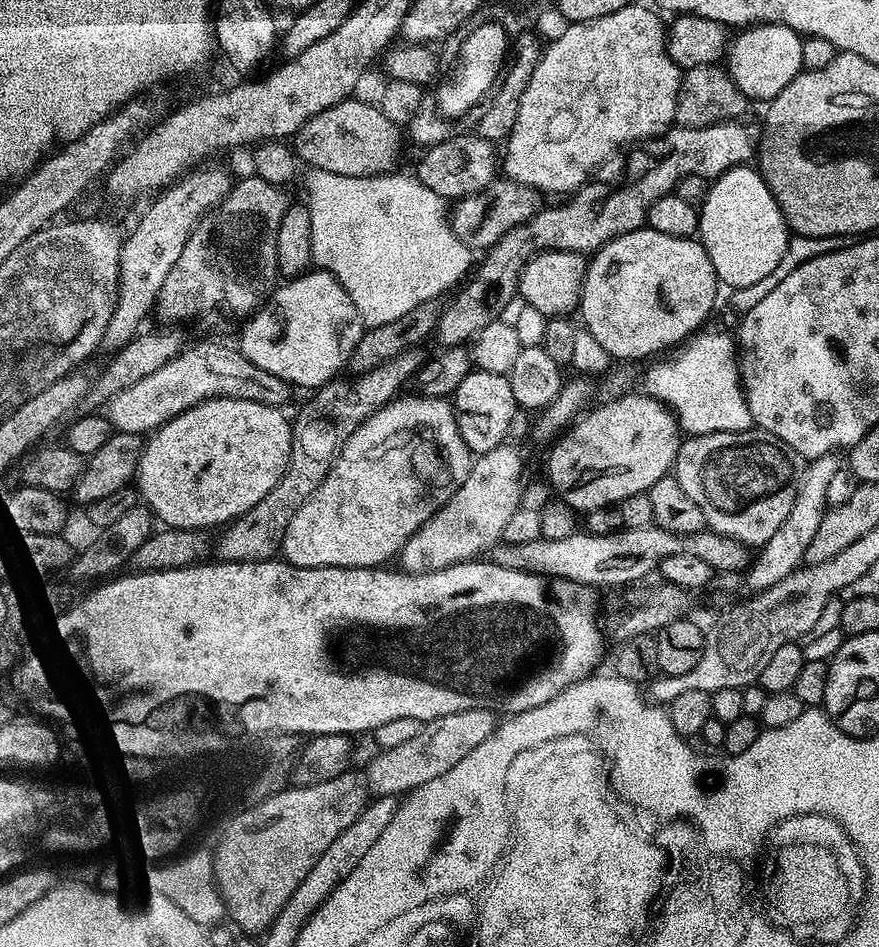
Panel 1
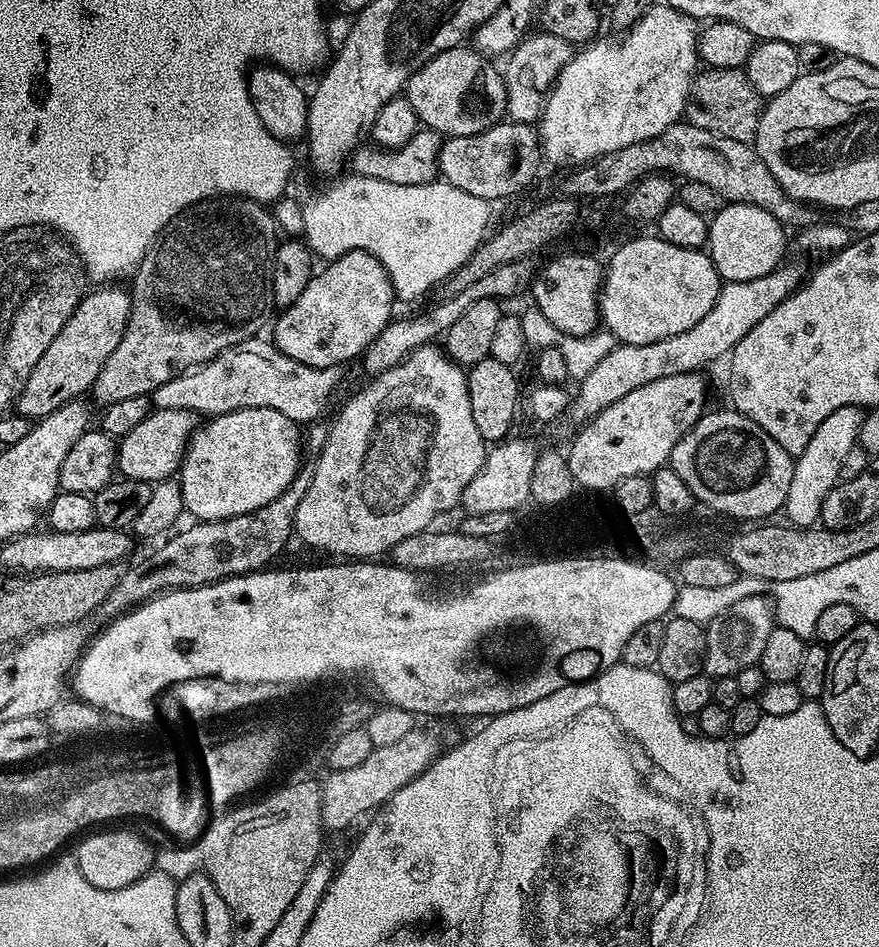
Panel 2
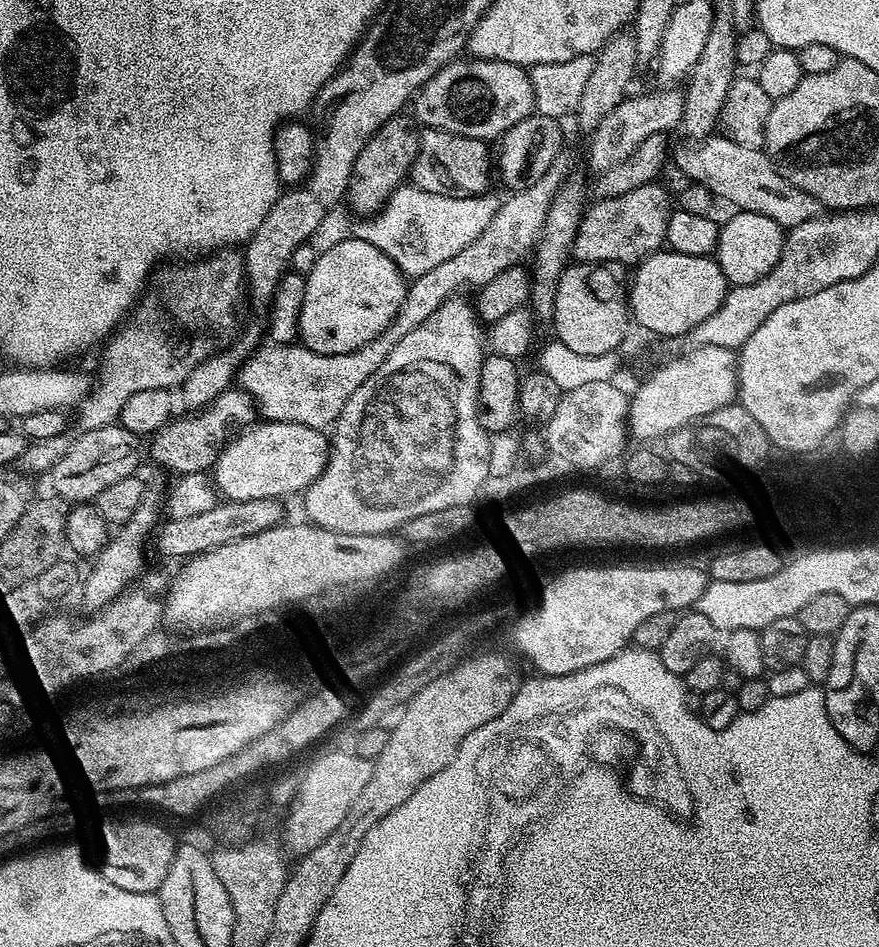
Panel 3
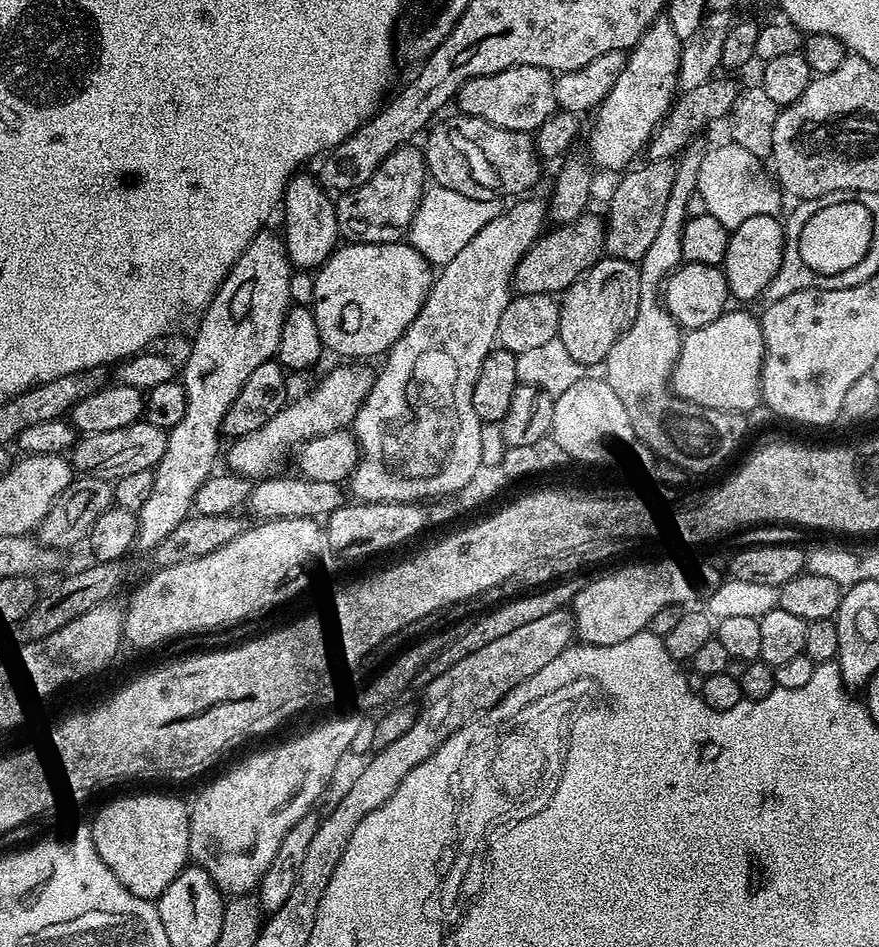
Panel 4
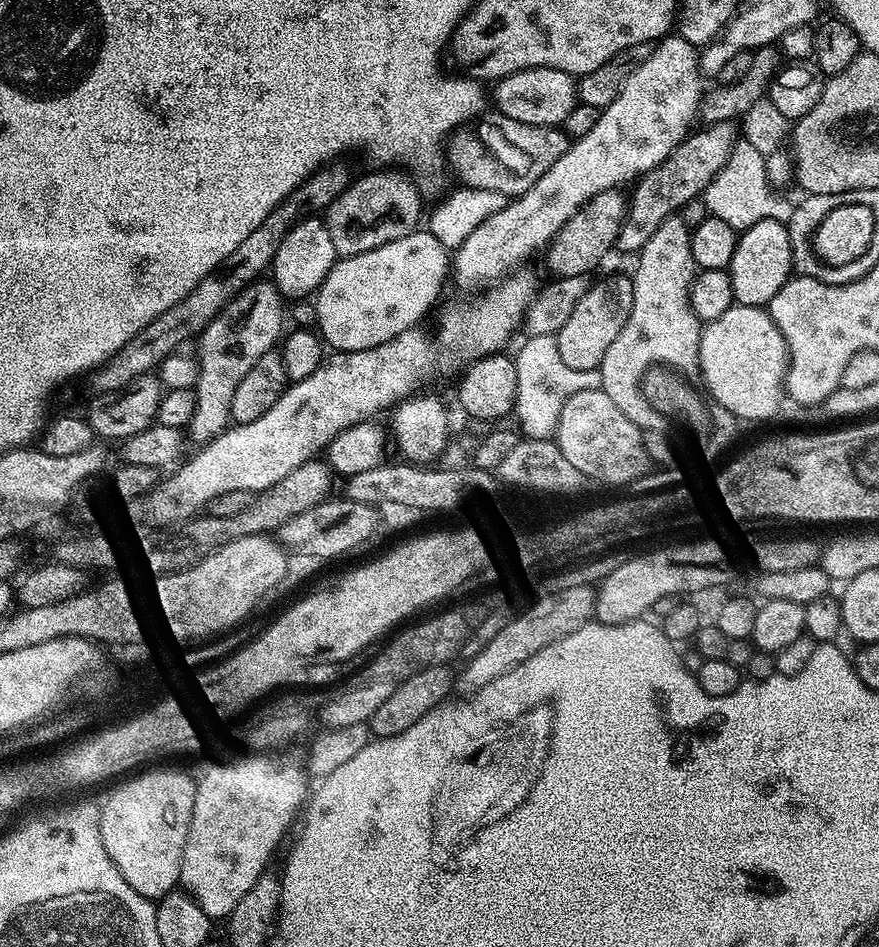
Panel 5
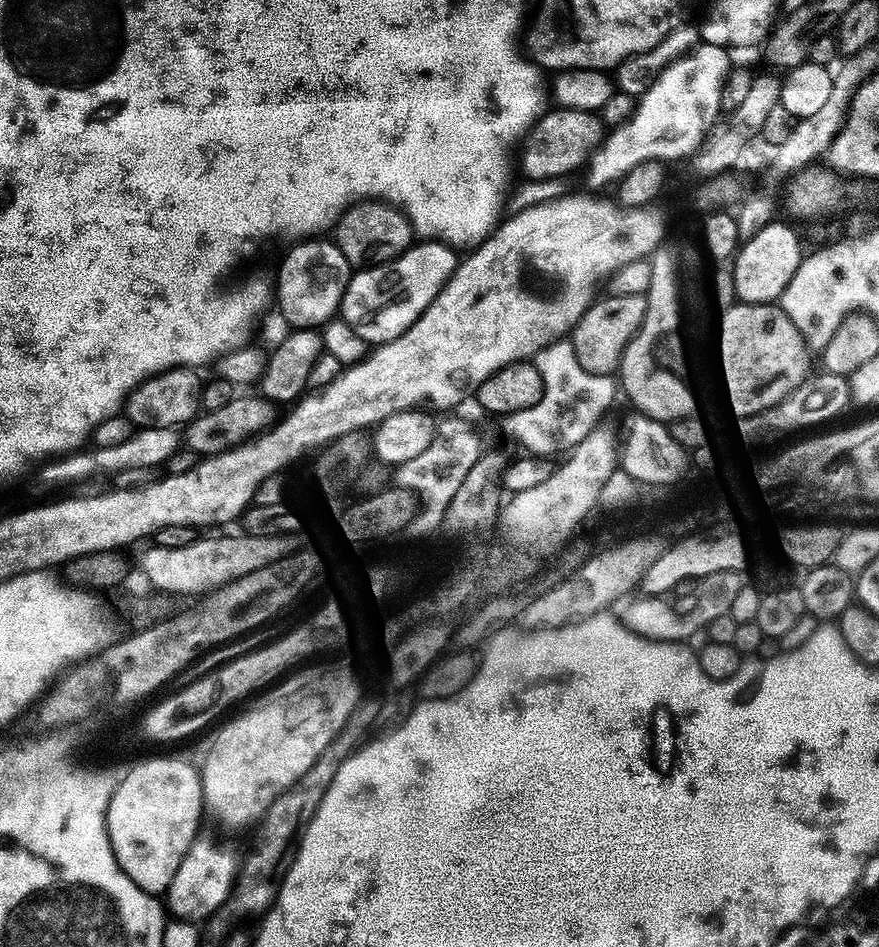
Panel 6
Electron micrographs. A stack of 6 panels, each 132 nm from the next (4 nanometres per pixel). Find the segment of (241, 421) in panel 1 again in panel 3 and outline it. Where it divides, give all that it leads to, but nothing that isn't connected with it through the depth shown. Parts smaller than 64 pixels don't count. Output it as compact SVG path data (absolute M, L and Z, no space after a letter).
M277 420L259 423L246 429L241 436L233 435L210 469L217 493L225 501L285 498L284 496L292 496L295 492L303 493L322 474L326 466L330 440L321 429L301 424L283 424Z

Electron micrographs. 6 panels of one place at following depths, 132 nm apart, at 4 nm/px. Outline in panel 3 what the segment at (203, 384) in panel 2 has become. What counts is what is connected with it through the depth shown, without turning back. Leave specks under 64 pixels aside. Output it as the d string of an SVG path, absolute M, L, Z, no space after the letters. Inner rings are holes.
M660 90L653 96L640 96L637 100L625 98L612 113L606 114L601 120L601 124L590 132L587 137L588 149L584 156L588 159L588 164L593 168L593 173L599 174L610 170L610 166L618 166L625 158L630 158L650 134L658 132L669 133L670 128L676 128L680 123L684 113L684 97L676 90ZM564 158L553 162L548 170L537 181L532 181L523 188L515 189L500 201L500 209L490 218L490 226L466 246L466 250L454 254L447 262L434 266L434 270L426 270L426 274L415 277L407 285L404 301L398 314L370 342L358 346L358 350L350 350L346 354L318 354L299 343L268 342L257 347L243 361L238 372L238 384L252 395L256 408L265 421L277 420L283 424L301 424L321 430L328 430L335 425L342 414L342 406L350 402L350 394L390 358L390 350L414 330L414 326L422 326L438 306L453 299L463 288L479 290L490 278L502 274L502 270L517 267L524 255L526 257L535 249L543 222L546 219L550 204L560 186L569 175L568 164Z

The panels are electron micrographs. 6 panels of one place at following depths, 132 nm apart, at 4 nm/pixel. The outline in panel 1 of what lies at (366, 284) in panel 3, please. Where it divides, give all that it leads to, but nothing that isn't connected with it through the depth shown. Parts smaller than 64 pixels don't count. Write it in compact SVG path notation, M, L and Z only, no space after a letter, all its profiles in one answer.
M309 270L303 276L281 283L243 328L244 333L240 336L238 347L247 360L270 374L287 380L289 385L301 384L307 390L320 388L343 373L340 371L351 361L352 351L359 342L362 331L356 307L348 297L348 292L332 275L323 270Z

